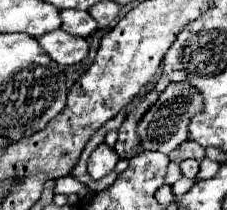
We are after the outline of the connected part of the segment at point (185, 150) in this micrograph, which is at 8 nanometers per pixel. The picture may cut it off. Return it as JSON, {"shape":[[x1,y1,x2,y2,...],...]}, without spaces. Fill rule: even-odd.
{"shape":[[188,142,188,144,182,144,180,148,176,148,176,150,170,154,170,160,176,160,176,162,180,162,180,160,184,160,184,158,196,158,198,162,202,162,202,160,206,158,206,154,204,154,204,148,202,148,202,146]]}

